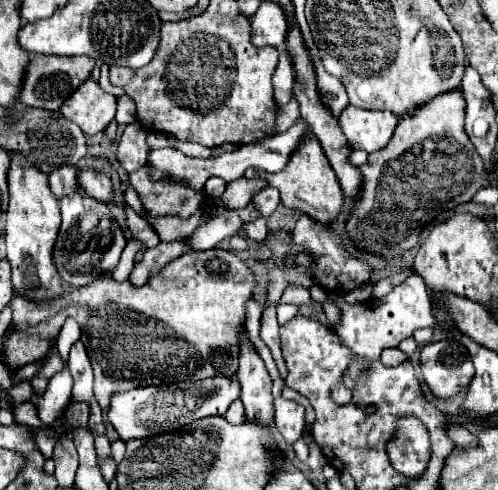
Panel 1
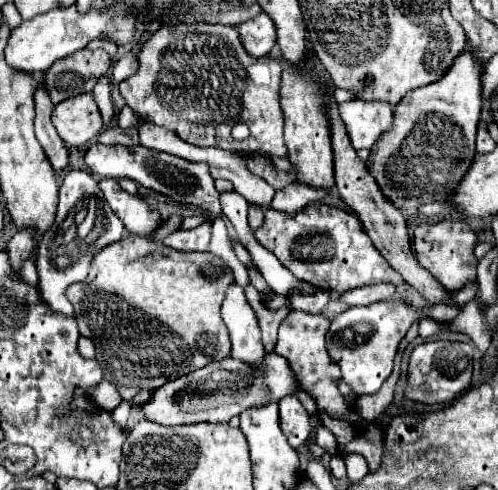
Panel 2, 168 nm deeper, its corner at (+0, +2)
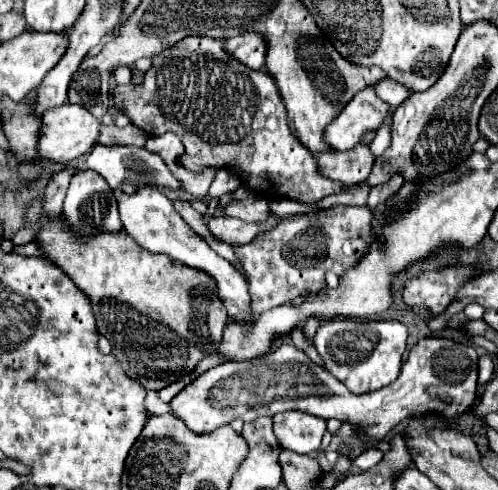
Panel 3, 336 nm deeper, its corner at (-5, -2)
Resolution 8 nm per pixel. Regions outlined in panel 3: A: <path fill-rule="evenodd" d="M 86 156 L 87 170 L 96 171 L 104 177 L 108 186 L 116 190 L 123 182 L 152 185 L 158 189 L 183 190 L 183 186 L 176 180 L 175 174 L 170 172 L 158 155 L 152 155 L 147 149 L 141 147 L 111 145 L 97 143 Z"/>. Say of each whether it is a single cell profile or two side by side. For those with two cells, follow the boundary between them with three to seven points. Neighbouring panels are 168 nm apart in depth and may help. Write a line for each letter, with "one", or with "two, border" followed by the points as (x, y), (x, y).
A: one

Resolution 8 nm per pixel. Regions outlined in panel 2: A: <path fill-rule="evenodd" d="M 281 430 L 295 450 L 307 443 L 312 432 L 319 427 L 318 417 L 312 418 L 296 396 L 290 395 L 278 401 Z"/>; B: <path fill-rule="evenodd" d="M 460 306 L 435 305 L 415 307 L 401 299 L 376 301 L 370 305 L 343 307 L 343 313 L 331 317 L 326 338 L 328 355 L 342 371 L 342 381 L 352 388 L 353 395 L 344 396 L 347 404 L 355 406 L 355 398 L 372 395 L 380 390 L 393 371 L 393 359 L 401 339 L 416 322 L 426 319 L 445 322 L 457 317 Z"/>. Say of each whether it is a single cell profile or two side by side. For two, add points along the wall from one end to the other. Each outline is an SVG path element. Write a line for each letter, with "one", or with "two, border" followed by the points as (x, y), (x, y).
A: one
B: one

